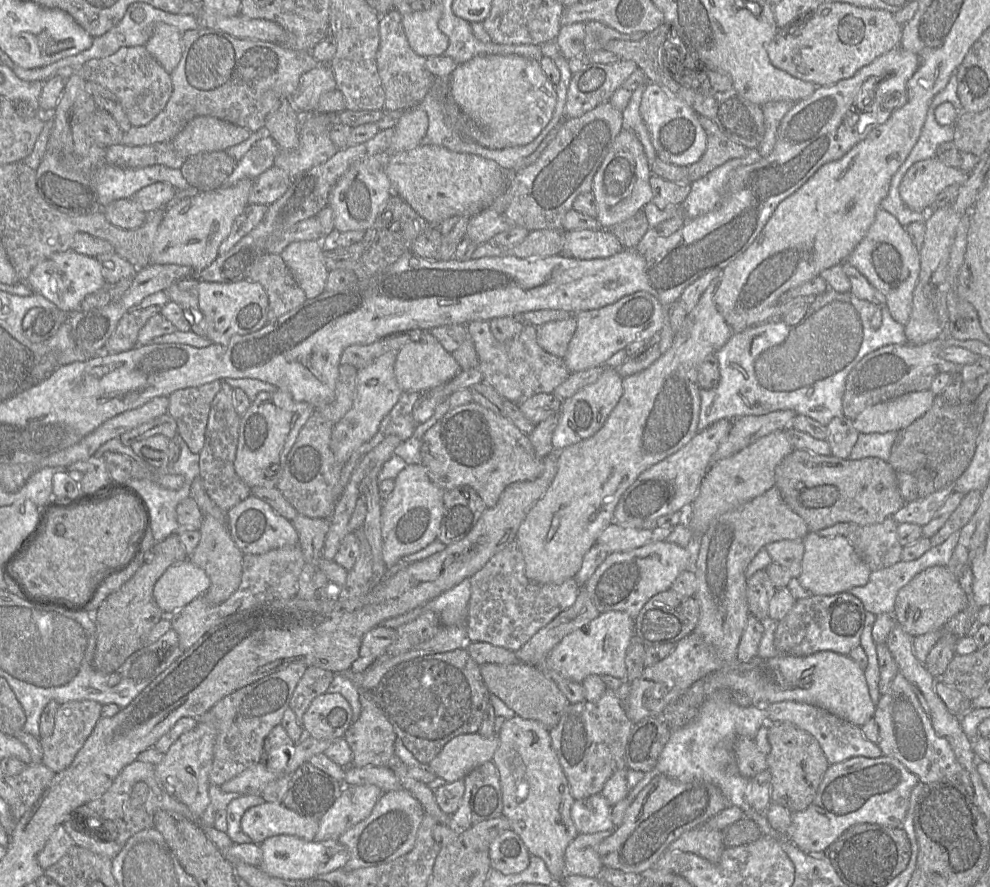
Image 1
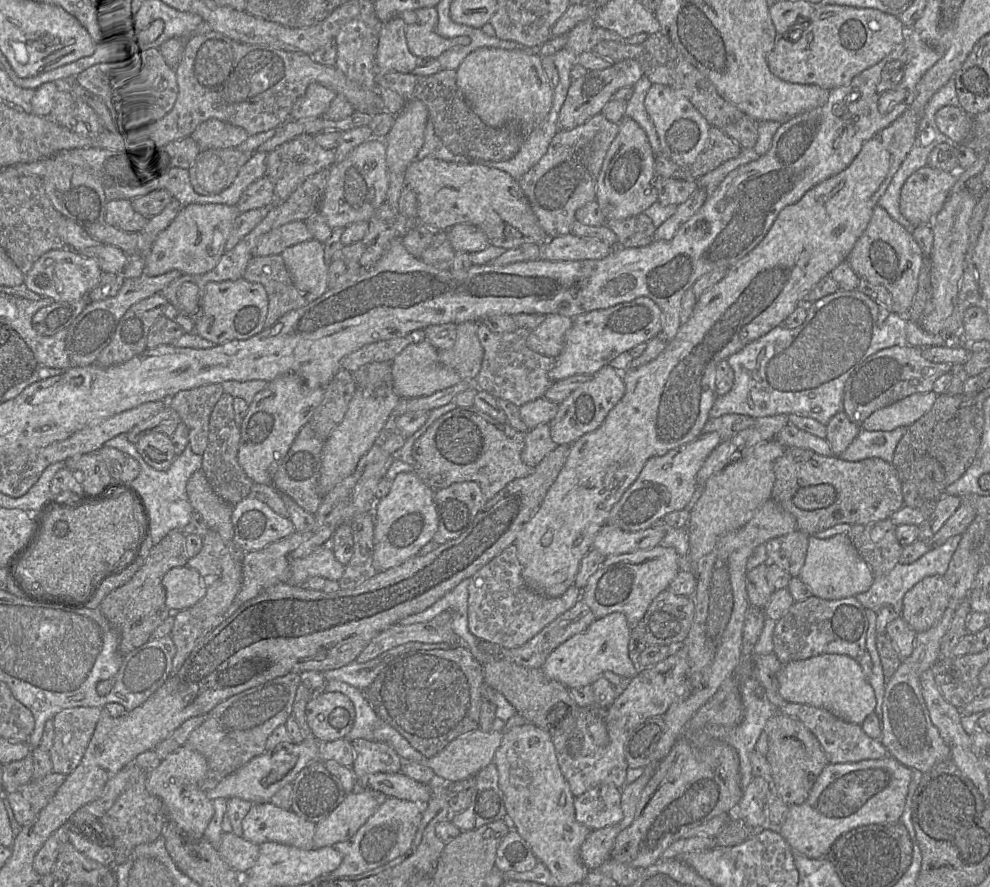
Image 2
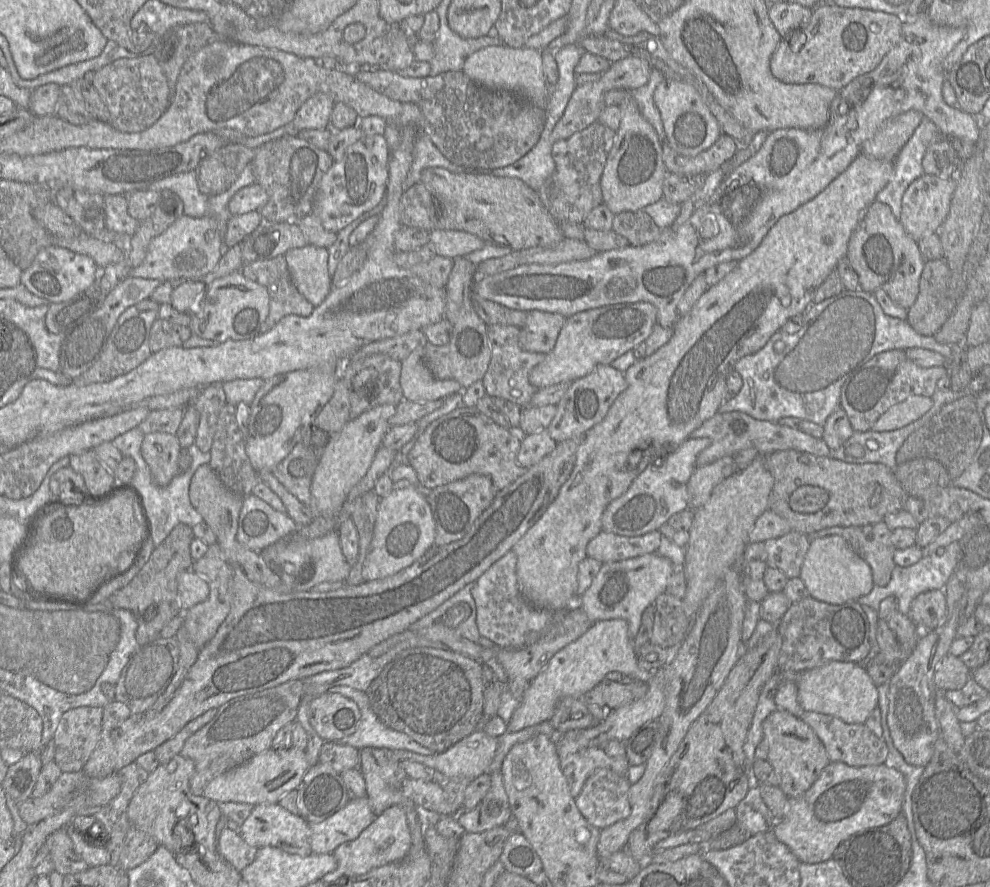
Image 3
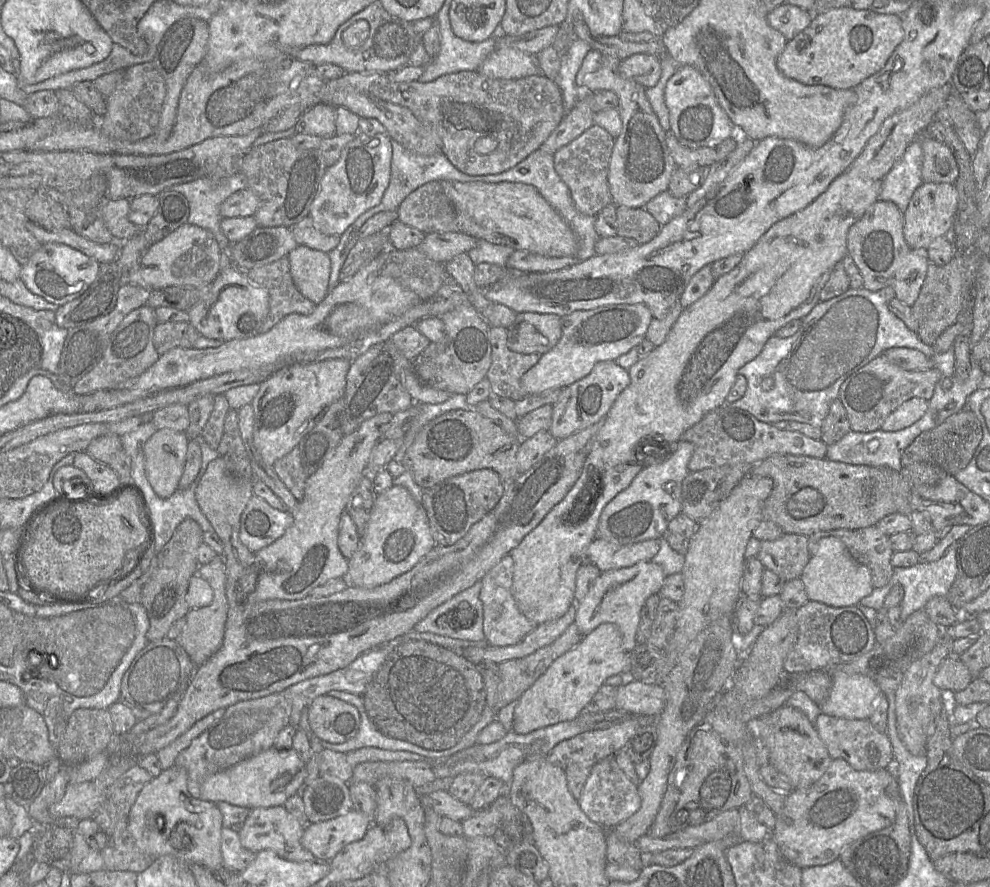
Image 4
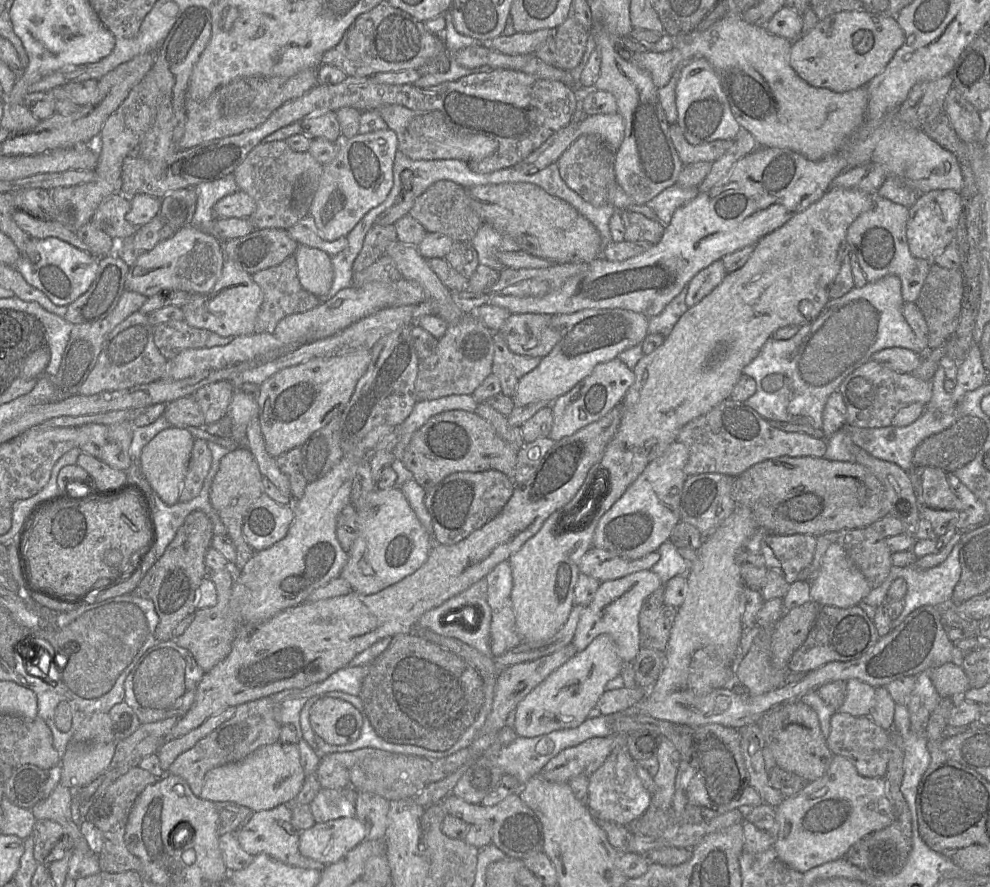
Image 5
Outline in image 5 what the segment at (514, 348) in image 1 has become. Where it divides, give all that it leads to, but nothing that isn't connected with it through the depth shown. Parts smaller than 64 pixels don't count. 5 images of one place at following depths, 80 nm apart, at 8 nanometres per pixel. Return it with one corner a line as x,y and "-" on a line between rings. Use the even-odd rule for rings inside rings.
493,333
492,374
498,377
501,393
513,398
519,379
535,369
541,358
515,354
508,348
503,335

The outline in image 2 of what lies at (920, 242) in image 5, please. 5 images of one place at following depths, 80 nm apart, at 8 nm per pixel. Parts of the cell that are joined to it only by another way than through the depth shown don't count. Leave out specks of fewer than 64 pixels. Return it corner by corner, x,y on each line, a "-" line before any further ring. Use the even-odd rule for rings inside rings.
928,165
905,181
900,193
900,212
913,225
931,224
947,201
957,173

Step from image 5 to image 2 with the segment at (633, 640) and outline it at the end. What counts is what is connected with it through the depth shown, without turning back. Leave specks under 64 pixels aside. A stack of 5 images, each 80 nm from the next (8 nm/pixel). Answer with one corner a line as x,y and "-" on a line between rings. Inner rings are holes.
660,544
646,550
606,557
582,590
581,599
596,619
620,612
627,618
630,630
637,627
651,602
663,591
680,571
680,556
675,549

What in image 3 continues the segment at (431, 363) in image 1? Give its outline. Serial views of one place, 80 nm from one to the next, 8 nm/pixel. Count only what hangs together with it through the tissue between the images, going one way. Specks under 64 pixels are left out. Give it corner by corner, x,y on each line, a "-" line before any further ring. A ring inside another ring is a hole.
417,347
401,361
400,385
404,399
425,402
445,399
463,391
454,379
439,380
423,361
424,347

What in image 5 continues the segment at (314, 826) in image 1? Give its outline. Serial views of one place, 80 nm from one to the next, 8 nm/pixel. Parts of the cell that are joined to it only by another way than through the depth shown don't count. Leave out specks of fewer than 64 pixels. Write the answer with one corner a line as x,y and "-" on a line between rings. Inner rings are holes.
290,805
279,806
252,813
251,819
236,832
242,849
252,856
267,854
271,858
293,867
323,871
325,864
303,856
299,851
300,831
293,826

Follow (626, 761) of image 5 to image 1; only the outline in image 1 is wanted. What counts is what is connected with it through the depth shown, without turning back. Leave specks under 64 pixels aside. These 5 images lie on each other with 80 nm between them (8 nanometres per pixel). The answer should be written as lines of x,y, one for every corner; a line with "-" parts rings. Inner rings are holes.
601,792
574,800
571,817
579,834
613,829
611,805

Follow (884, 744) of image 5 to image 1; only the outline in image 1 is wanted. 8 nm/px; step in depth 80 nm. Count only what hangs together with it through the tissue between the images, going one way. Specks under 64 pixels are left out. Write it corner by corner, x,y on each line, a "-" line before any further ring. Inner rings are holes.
782,701
766,705
765,709
768,724
789,722
812,735
818,741
830,765
858,756
867,758
883,756
878,744
869,741
859,726
843,720
823,708
795,701

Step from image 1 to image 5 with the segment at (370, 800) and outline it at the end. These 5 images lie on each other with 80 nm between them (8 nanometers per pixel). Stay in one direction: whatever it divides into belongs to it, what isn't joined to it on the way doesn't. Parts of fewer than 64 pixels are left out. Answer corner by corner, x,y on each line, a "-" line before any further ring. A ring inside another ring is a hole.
356,817
315,823
300,832
300,853
325,865
335,863
366,839
366,829

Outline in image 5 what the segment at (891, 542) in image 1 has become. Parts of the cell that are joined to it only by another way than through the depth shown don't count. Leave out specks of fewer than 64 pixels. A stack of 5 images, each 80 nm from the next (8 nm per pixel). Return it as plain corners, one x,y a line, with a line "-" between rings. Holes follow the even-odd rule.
871,526
826,533
818,536
816,541
815,553
810,563
810,582
817,576
822,558
827,548
833,543
842,546
854,565
864,575
871,589
879,587
890,573
892,567
891,556
893,553
886,543
886,538

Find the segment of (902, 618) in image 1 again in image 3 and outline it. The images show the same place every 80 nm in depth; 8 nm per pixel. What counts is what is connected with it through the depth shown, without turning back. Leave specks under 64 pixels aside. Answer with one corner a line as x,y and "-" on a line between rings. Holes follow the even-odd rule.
932,589
914,598
909,616
921,631
928,631
938,627
946,613
947,601
944,589

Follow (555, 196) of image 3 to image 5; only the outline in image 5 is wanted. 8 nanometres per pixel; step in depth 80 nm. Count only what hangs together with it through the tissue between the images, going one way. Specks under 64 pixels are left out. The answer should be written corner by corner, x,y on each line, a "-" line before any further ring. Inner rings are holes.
586,134
579,136
562,153
556,164
563,181
567,186
593,206
607,203
607,192
615,181
614,151
598,136

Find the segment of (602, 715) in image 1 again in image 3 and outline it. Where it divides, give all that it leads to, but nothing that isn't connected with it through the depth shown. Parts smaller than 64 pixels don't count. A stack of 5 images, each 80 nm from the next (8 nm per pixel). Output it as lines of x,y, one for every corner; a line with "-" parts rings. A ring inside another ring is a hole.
585,748
559,758
561,770
568,782
570,792
576,798
587,779
599,768
607,768
627,777
629,763
626,755
611,758
602,748

